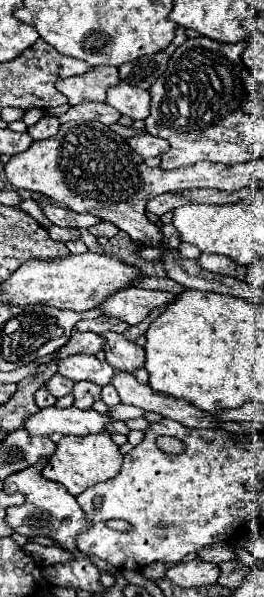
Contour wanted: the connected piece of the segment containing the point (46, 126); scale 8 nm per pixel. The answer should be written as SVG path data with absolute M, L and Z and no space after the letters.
M43 116L37 124L33 124L33 126L27 128L27 134L33 140L43 140L43 138L55 136L57 130L59 130L59 120L55 116Z

